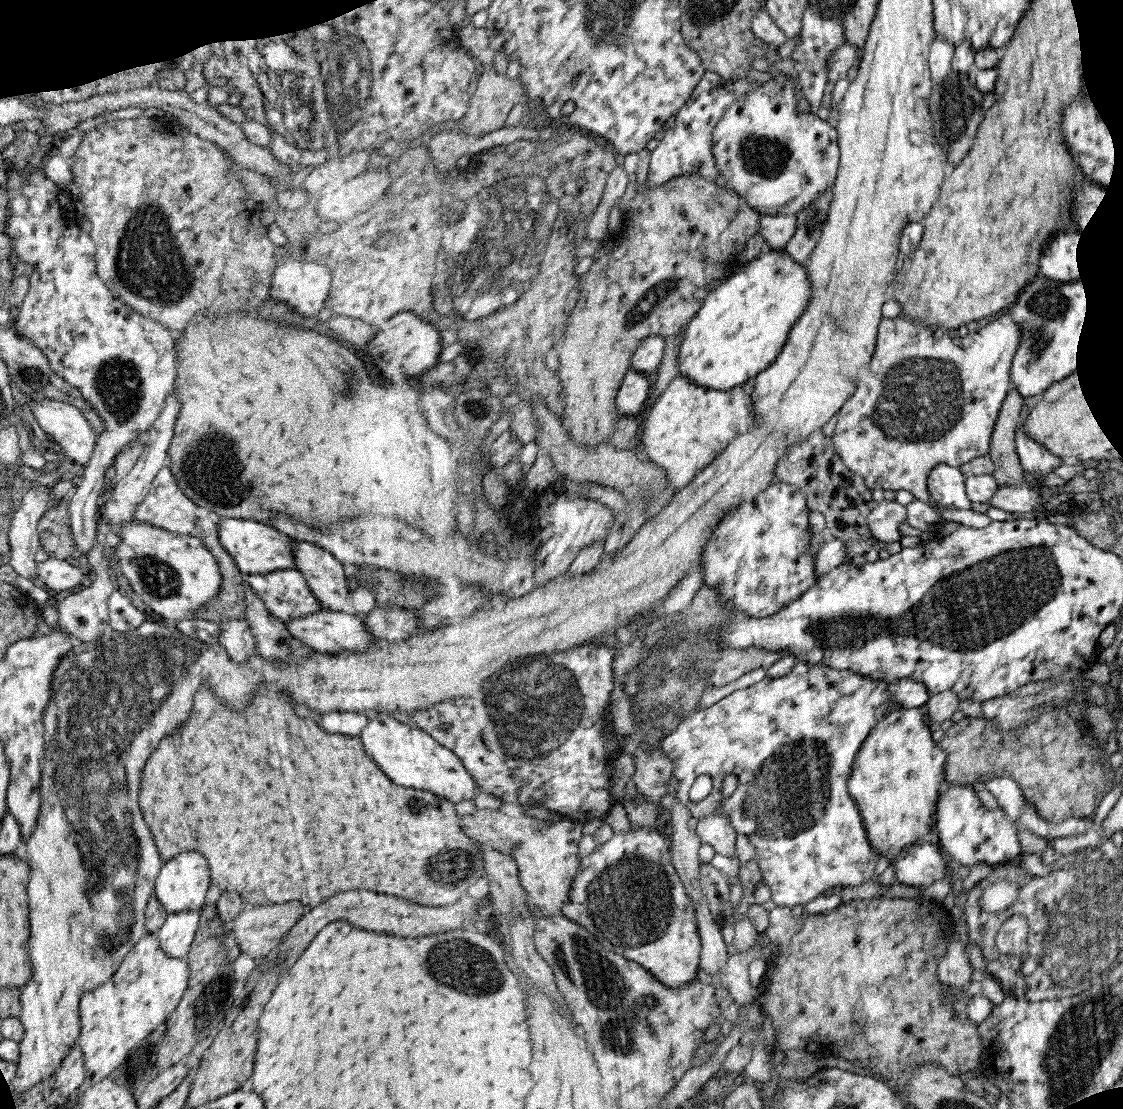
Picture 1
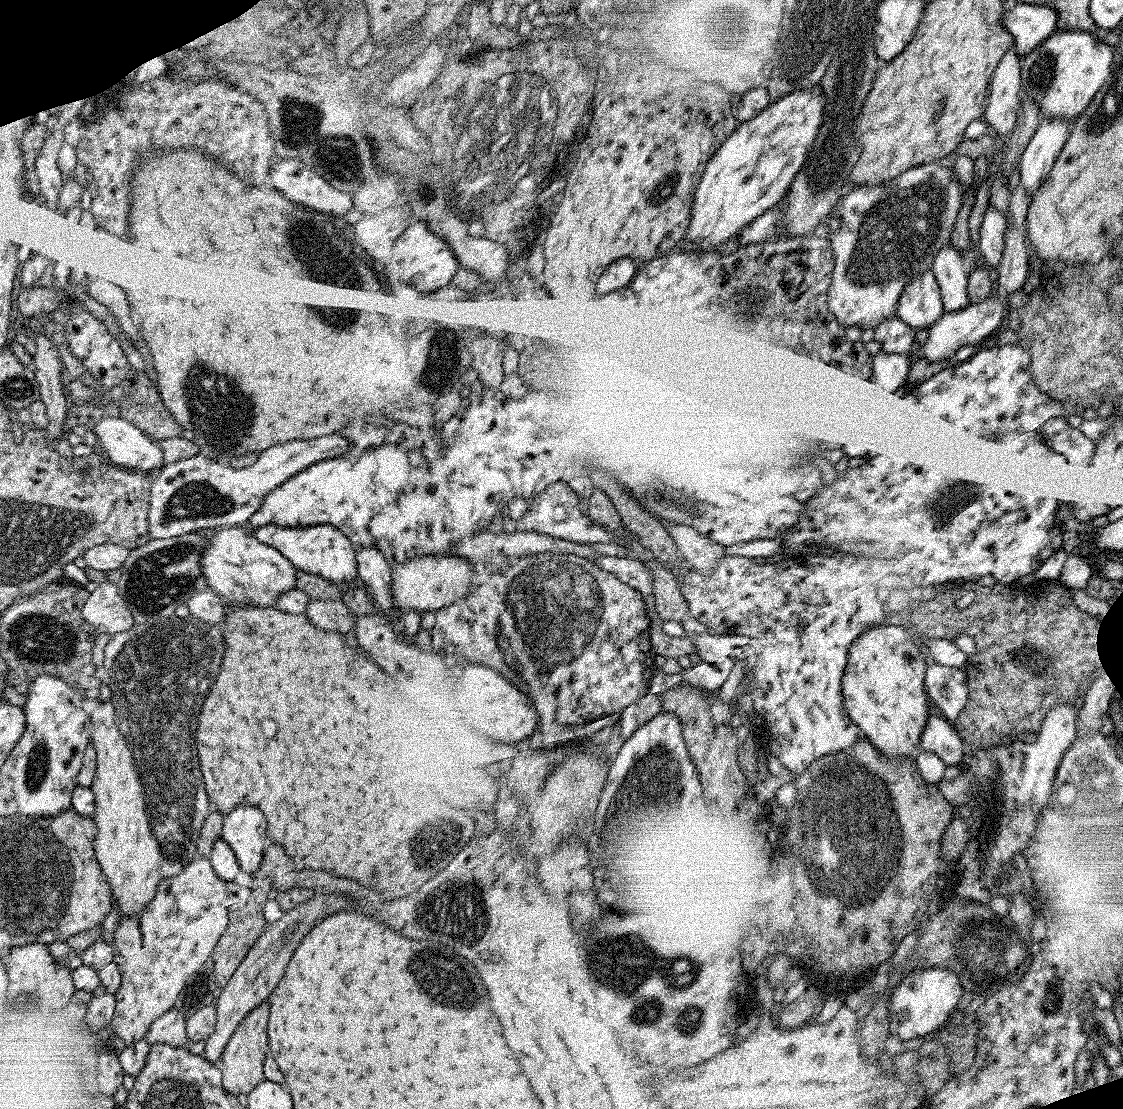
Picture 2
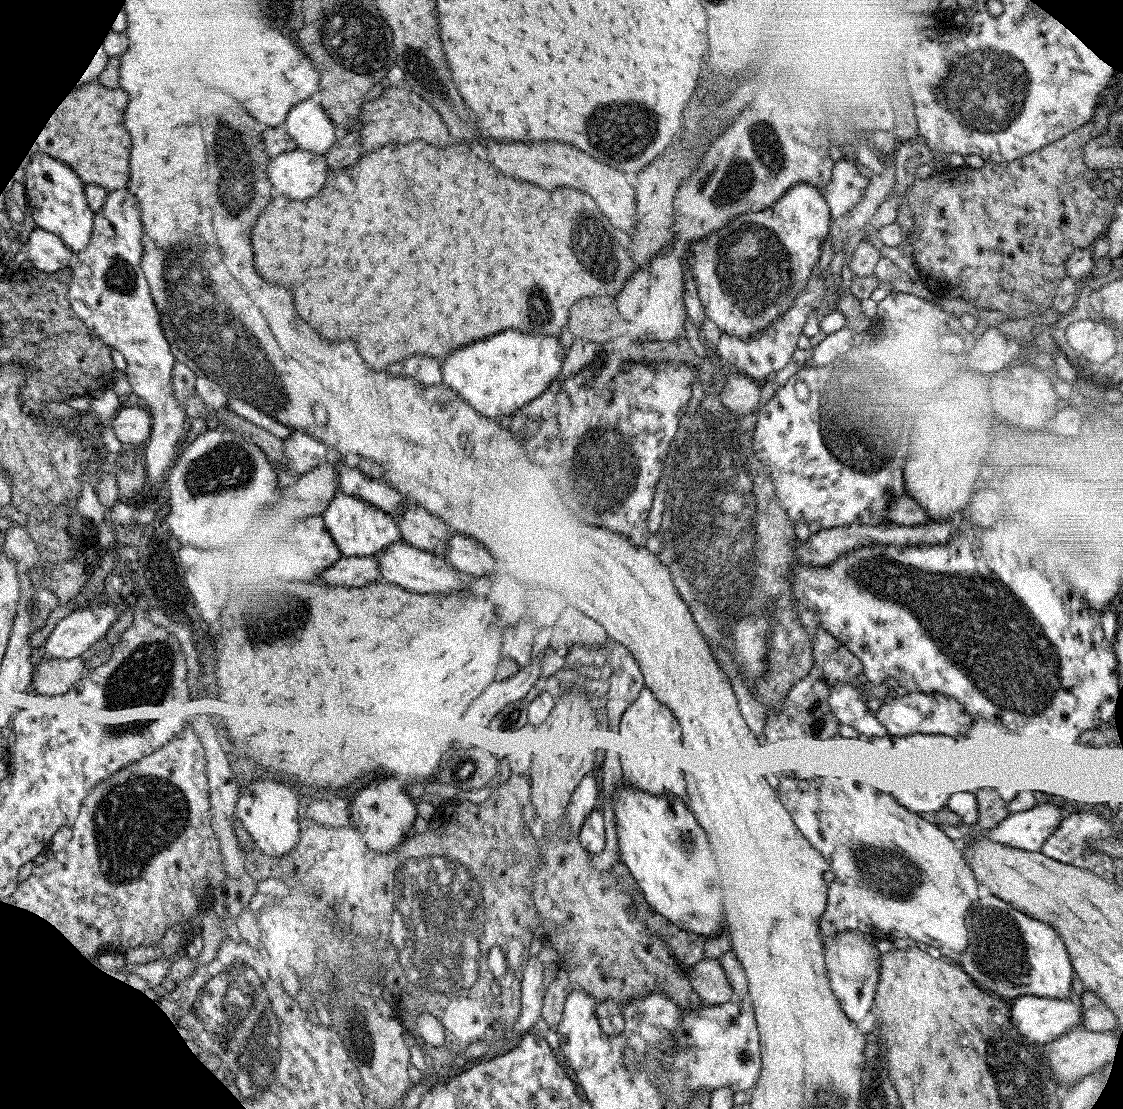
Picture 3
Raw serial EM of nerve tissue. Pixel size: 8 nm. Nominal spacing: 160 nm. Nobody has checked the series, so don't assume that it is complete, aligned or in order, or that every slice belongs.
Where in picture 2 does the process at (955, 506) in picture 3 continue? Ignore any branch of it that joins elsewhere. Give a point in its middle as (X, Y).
(885, 693)

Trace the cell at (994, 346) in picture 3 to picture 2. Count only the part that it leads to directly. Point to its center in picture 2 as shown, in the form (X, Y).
(942, 735)

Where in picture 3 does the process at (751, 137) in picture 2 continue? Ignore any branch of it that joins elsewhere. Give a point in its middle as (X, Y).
(665, 847)

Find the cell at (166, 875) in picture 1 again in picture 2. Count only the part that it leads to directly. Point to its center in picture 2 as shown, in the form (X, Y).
(245, 829)

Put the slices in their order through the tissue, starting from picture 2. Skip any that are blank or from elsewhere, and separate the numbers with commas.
2, 1, 3

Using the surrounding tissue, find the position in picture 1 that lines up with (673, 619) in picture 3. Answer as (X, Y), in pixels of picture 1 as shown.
(673, 569)

